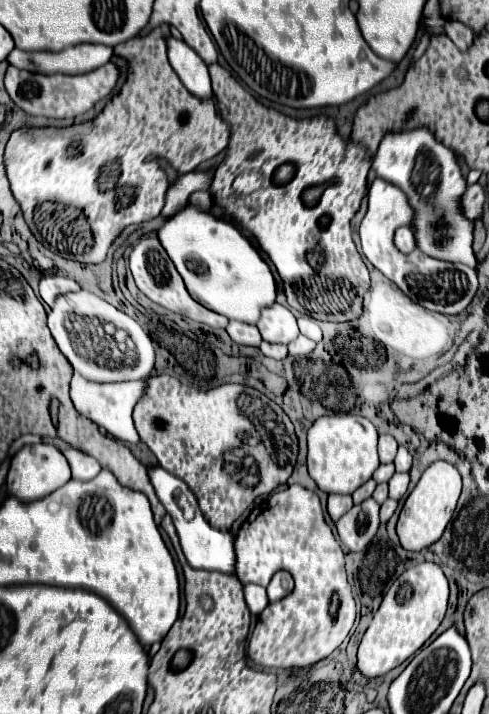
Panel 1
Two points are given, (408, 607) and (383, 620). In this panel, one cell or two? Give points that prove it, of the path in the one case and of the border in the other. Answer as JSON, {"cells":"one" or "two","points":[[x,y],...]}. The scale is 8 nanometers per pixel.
{"cells":"one","points":[[399,621]]}

